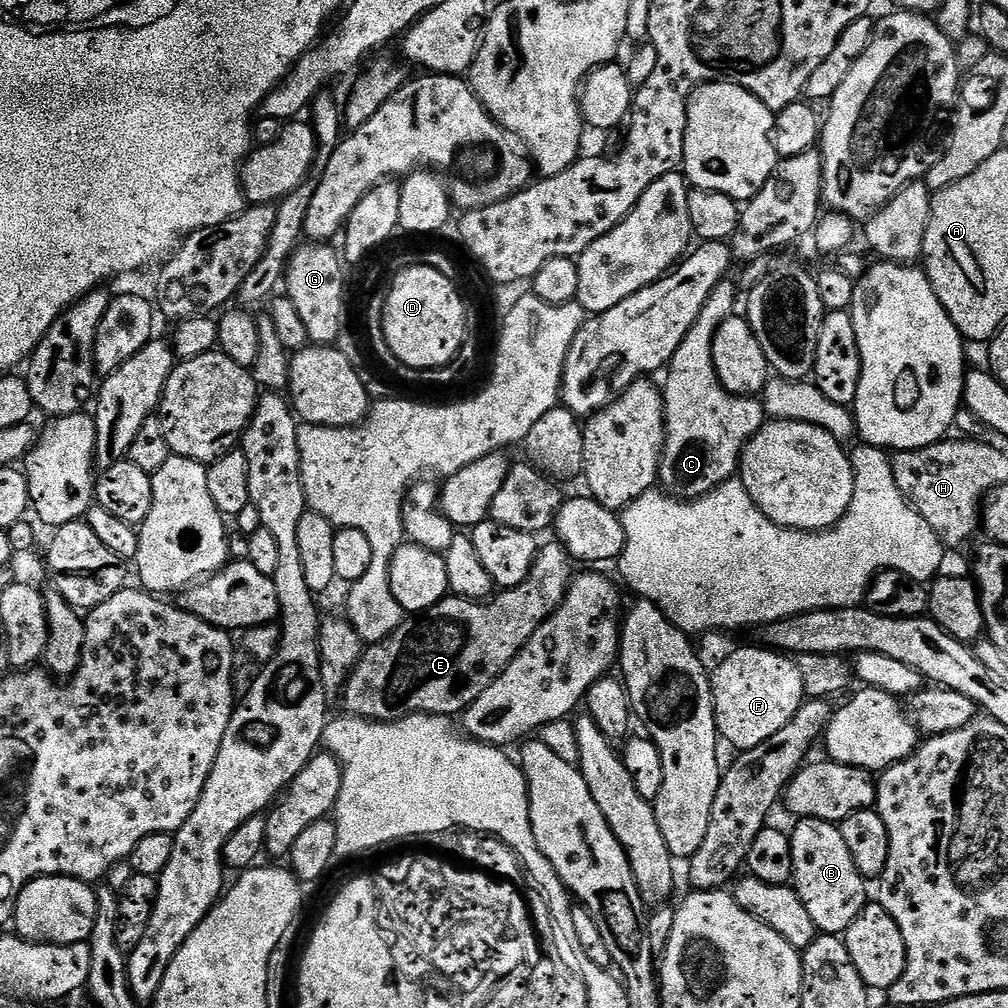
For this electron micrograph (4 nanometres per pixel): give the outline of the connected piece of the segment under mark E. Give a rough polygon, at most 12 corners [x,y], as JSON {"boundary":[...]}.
{"boundary":[[537,551],[518,587],[449,595],[371,645],[345,709],[463,713],[564,601]]}

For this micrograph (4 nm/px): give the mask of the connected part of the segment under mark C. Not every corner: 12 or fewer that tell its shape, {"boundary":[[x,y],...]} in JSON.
{"boundary":[[723,280],[662,380],[658,484],[697,500],[733,479],[766,422],[727,392],[714,334],[737,311]]}

